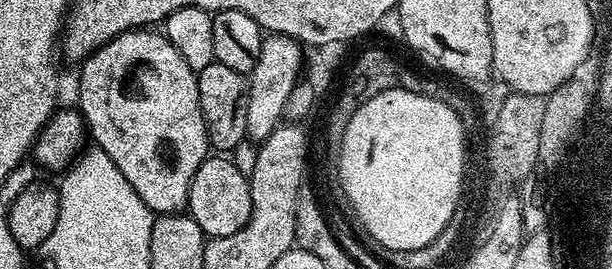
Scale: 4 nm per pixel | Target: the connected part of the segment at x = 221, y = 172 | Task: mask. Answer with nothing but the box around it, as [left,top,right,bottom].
[188,154,253,237]

